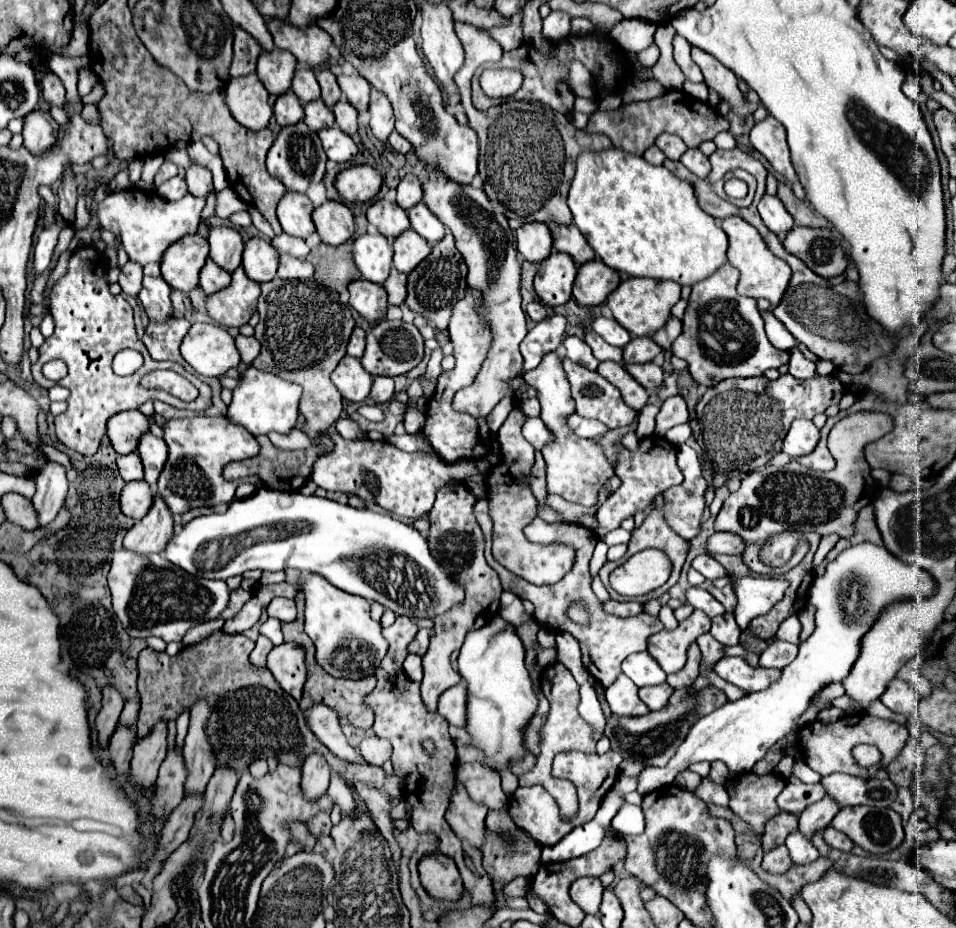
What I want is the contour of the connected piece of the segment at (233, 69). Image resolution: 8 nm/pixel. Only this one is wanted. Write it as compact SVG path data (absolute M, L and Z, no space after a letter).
M242 28L234 32L234 60L230 66L230 76L246 76L256 70L256 60L262 52L262 46Z

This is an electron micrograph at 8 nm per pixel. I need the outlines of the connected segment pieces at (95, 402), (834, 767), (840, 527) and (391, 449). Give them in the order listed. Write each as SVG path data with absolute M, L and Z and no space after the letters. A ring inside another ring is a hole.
M80 246L72 252L70 272L66 276L62 276L60 282L50 290L50 314L54 316L56 330L52 334L52 340L46 340L40 346L40 358L32 366L34 380L40 386L50 388L50 386L54 386L54 382L50 382L42 376L42 364L46 364L48 360L54 360L54 358L60 358L68 364L68 376L62 378L58 384L66 386L72 394L68 398L68 410L64 414L56 416L54 424L56 424L58 440L82 456L92 456L98 452L100 442L106 436L106 422L114 414L118 414L122 410L140 408L146 400L156 398L174 408L200 410L200 412L204 412L212 406L212 400L210 400L212 390L208 384L204 384L194 374L186 372L176 362L154 362L150 358L146 346L136 336L132 306L122 296L110 294L108 282L104 278L105 269L108 270L108 260L94 246ZM124 348L138 350L144 356L144 366L138 372L134 372L132 376L122 378L122 376L114 374L112 360L114 360L114 354ZM158 368L168 368L168 370L182 374L200 390L200 396L194 402L182 402L164 392L140 388L140 378Z
M856 712L856 714L846 714L836 722L830 724L822 724L822 722L812 722L800 728L798 732L798 744L804 752L804 760L806 764L816 770L822 776L834 774L834 772L844 772L850 776L858 776L858 778L872 778L878 770L888 768L888 764L900 754L900 750L906 746L908 740L908 728L900 726L896 722L888 722L888 720L880 720L876 716L870 716L866 712ZM856 744L874 744L878 746L878 750L882 752L882 762L872 766L872 768L860 768L852 756L852 748Z
M858 412L854 416L842 418L828 435L827 445L836 461L836 468L830 472L816 472L806 466L800 466L796 460L790 460L784 466L766 466L764 470L750 472L742 486L724 500L720 514L716 516L716 532L732 532L744 540L742 560L744 564L758 574L784 574L784 568L770 568L760 562L758 550L766 538L784 530L800 532L836 532L842 538L852 536L854 520L862 506L862 496L866 492L866 478L870 466L864 458L864 446L872 440L882 438L892 430L892 418L882 412Z
M330 428L328 434L332 436L336 448L326 456L316 458L310 480L314 480L324 490L356 494L366 502L376 502L380 508L402 518L418 520L426 516L434 506L434 498L440 486L480 474L476 462L472 460L446 462L440 456L436 456L434 448L430 446L408 454L388 442L344 440L334 428Z

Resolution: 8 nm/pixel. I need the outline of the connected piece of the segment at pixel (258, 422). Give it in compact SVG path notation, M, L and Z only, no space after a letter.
M254 366L244 370L240 376L240 384L234 388L232 404L228 406L228 420L234 424L244 426L254 436L268 434L268 432L280 432L288 434L298 420L298 402L302 396L302 388L298 384L280 380L278 376L272 376L268 372L262 372Z

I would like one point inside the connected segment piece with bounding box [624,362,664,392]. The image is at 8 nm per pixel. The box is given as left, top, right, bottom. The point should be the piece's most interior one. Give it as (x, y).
(649, 375)

